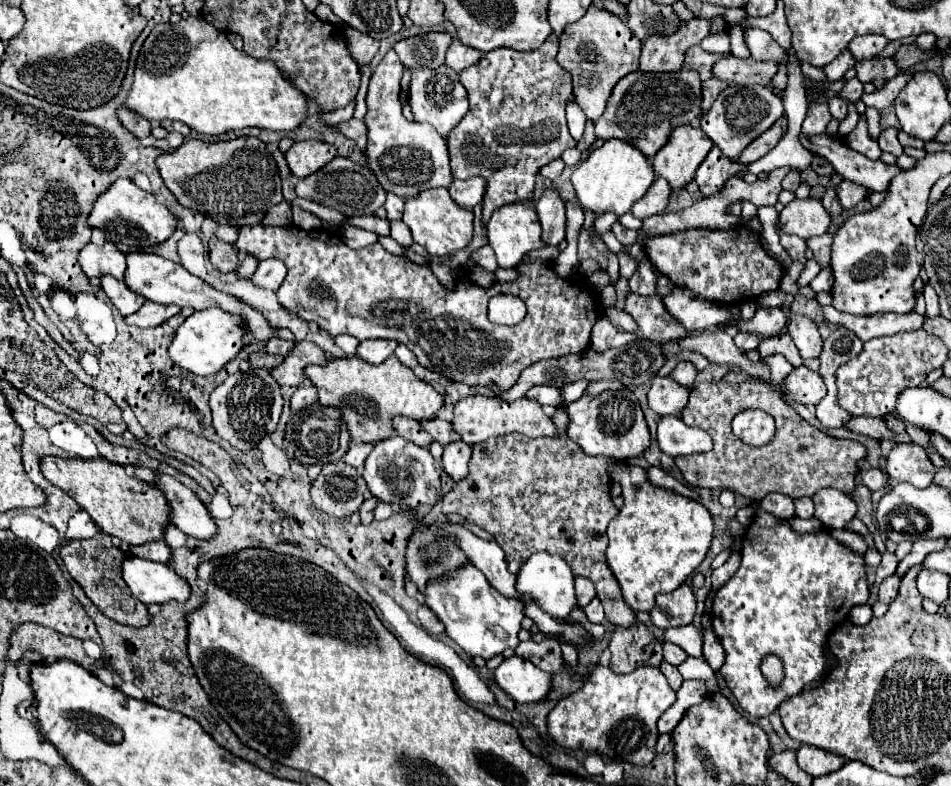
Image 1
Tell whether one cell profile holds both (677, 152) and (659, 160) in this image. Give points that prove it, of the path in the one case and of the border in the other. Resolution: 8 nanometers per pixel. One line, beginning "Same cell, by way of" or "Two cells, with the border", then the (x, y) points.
Same cell, by way of (660, 157)

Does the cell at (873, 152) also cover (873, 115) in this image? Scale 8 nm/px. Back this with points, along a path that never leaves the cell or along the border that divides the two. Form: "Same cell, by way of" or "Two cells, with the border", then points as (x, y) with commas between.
Two cells, with the border (865, 114), (867, 115), (868, 129), (870, 135), (877, 141)

